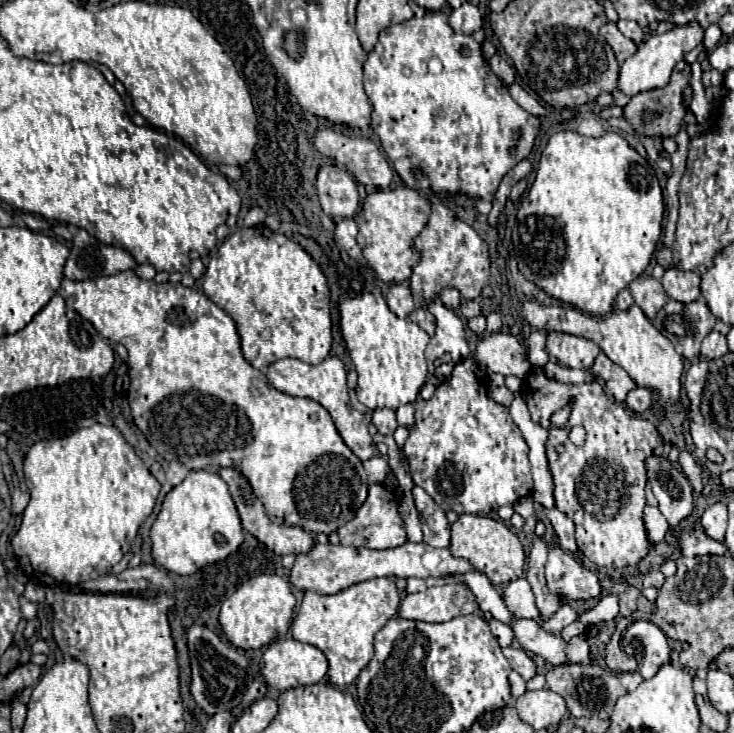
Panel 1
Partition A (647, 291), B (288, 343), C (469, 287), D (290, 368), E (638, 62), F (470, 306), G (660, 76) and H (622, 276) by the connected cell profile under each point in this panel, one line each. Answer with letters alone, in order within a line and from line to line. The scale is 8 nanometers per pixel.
A
B
C
D
E G
F
H

